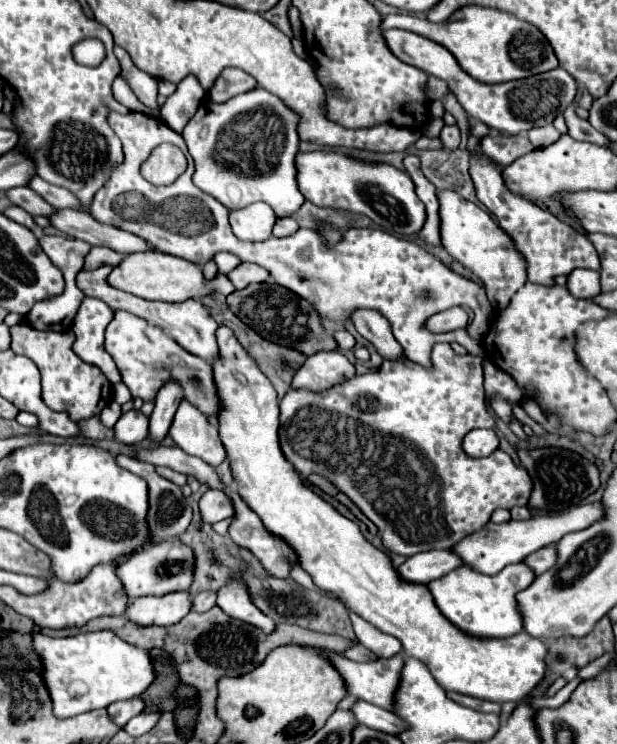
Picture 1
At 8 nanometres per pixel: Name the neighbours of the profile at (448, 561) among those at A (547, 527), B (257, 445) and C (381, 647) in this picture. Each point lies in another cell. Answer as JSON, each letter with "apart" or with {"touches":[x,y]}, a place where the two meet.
{"A":{"touches":[457,556]},"B":{"touches":[406,580]},"C":"apart"}

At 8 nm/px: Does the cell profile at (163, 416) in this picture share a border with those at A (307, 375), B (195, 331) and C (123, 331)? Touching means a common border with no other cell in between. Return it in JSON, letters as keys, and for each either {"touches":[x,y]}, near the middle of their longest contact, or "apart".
{"A":"apart","B":"apart","C":{"touches":[165,384]}}

